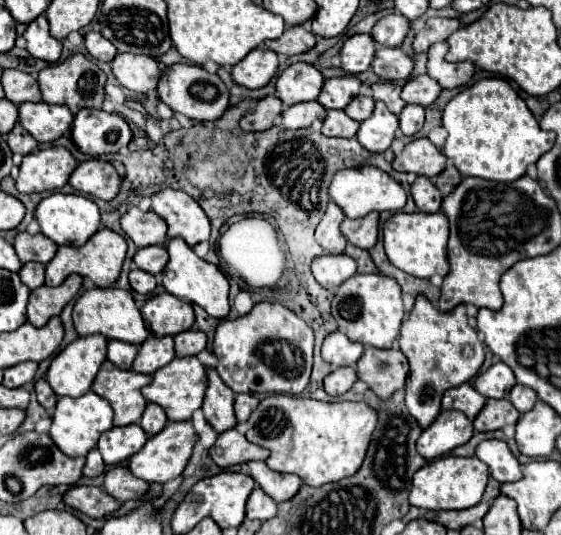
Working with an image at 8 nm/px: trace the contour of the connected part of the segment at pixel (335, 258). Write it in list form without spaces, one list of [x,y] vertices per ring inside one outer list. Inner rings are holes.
[[[319,255],[311,263],[311,271],[321,287],[337,289],[345,279],[357,273],[357,263],[349,255]]]

